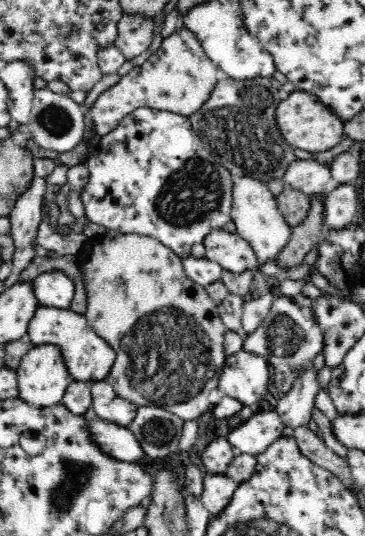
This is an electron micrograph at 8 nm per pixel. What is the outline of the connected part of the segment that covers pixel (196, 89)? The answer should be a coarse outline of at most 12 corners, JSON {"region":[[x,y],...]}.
{"region":[[178,26],[89,111],[95,133],[151,107],[190,117],[220,76]]}

